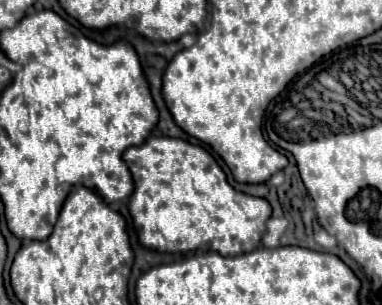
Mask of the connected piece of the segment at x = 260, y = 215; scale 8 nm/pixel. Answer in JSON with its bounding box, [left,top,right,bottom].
[123,135,271,255]

